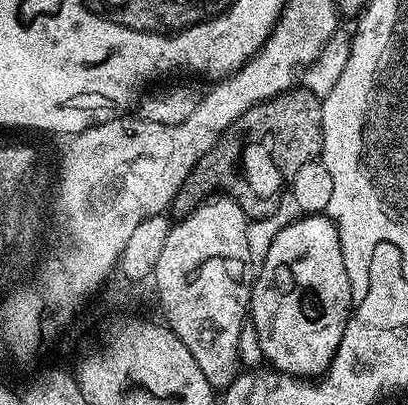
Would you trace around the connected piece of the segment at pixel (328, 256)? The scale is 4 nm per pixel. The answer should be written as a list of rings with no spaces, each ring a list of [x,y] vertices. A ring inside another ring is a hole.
[[[301,215],[294,223],[282,227],[278,239],[254,277],[250,323],[258,331],[258,343],[264,352],[263,360],[269,361],[278,373],[288,373],[301,379],[316,379],[327,373],[338,343],[342,343],[344,328],[354,309],[354,281],[350,276],[349,262],[342,257],[340,232],[327,215]]]

